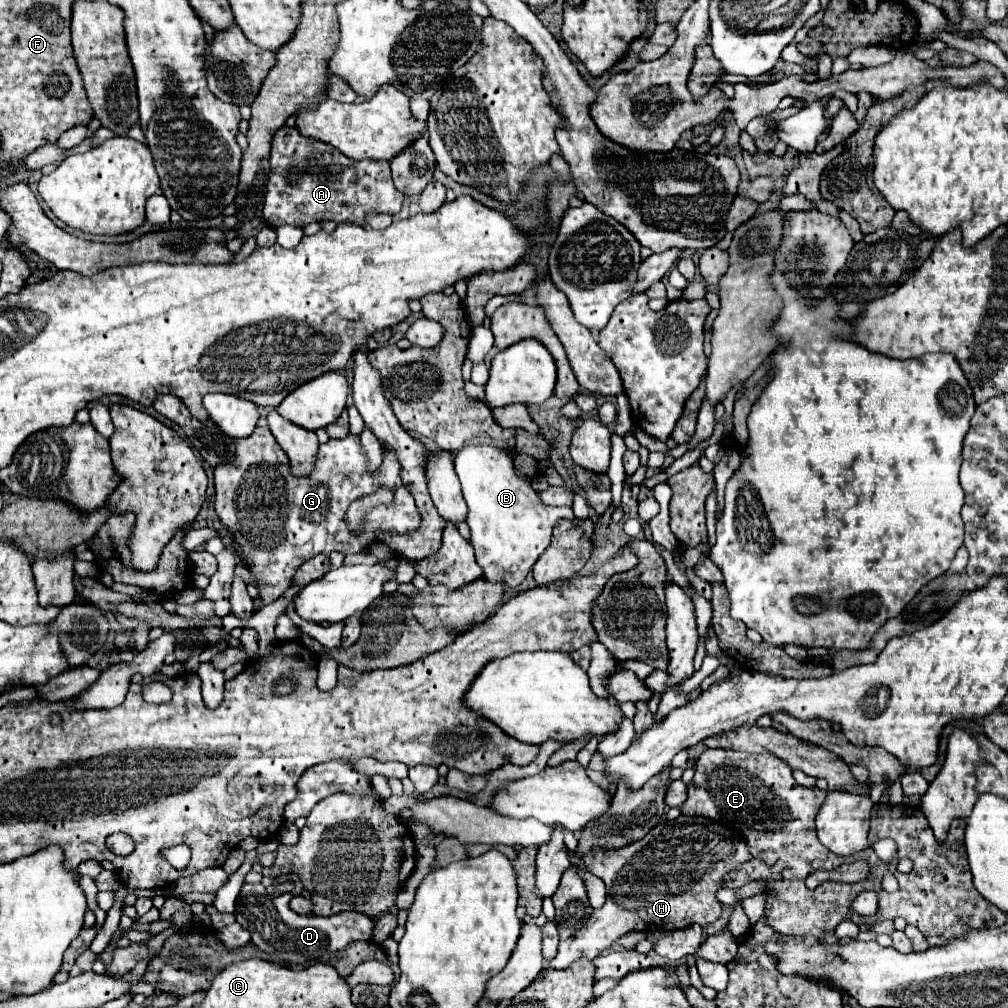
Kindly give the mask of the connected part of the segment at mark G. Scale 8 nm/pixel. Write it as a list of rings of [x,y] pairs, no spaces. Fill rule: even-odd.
[[[258,426],[248,438],[234,440],[234,456],[226,464],[214,468],[216,512],[230,534],[240,542],[264,604],[274,602],[290,588],[292,574],[304,560],[334,550],[342,554],[358,554],[377,541],[378,530],[402,535],[410,534],[420,526],[420,512],[412,494],[402,484],[396,452],[392,448],[382,450],[384,460],[380,468],[370,472],[368,458],[360,446],[360,436],[348,434],[346,438],[330,438],[326,444],[318,446],[314,470],[308,476],[294,476],[286,452],[278,446],[266,426]],[[378,488],[394,490],[392,504],[384,509],[374,508],[367,514],[360,536],[348,534],[342,520],[344,506],[348,506],[352,498],[370,494]],[[258,512],[262,512],[260,526],[252,520]]]

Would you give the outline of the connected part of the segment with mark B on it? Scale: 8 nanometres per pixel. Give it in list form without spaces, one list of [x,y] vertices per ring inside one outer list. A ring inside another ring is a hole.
[[[486,444],[464,446],[454,458],[454,466],[456,466],[456,474],[462,482],[464,500],[468,504],[466,524],[470,526],[470,542],[472,542],[474,552],[476,552],[476,562],[484,570],[484,578],[488,582],[504,582],[510,588],[518,586],[526,578],[526,574],[530,572],[534,562],[540,558],[540,554],[546,550],[546,546],[550,546],[552,528],[556,526],[556,522],[576,518],[572,508],[568,508],[568,506],[564,506],[564,508],[546,506],[540,500],[540,496],[532,490],[530,482],[516,476],[512,452],[506,448],[486,446]]]

